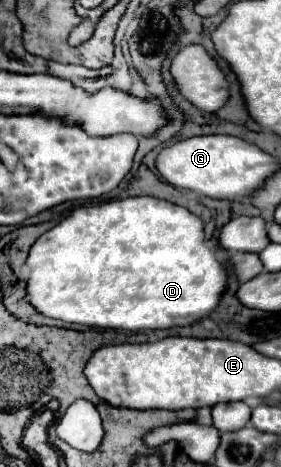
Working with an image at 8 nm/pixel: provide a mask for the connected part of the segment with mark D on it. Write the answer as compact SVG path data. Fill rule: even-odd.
M135 196L135 198L111 200L111 202L103 202L103 204L77 208L69 218L65 218L61 224L57 224L49 232L45 232L33 244L33 250L29 252L29 258L27 258L27 270L29 270L29 302L33 302L33 306L37 306L37 312L41 312L49 318L59 318L69 324L85 324L85 326L117 328L117 330L165 330L165 328L173 328L173 326L189 326L193 322L199 322L219 306L219 302L227 290L227 278L229 278L225 268L217 262L213 250L205 246L203 220L199 216L191 214L183 206L177 206L177 204L171 204L167 200L159 200L153 196Z

